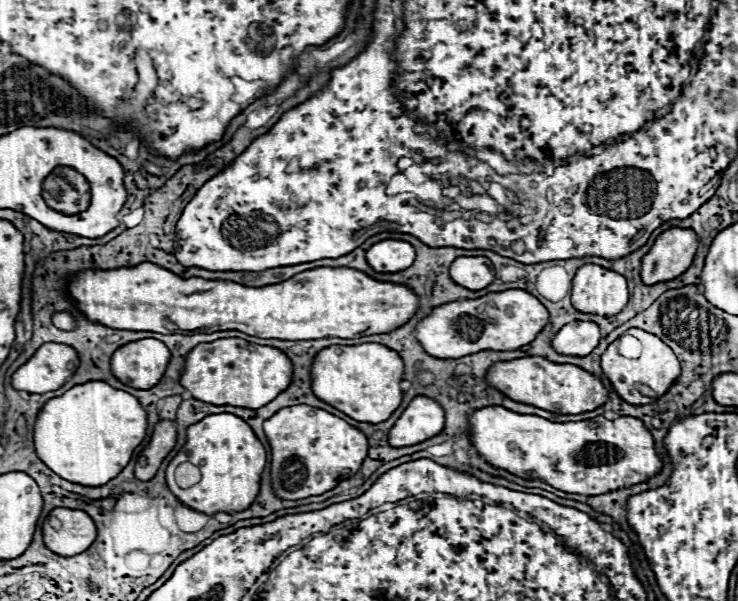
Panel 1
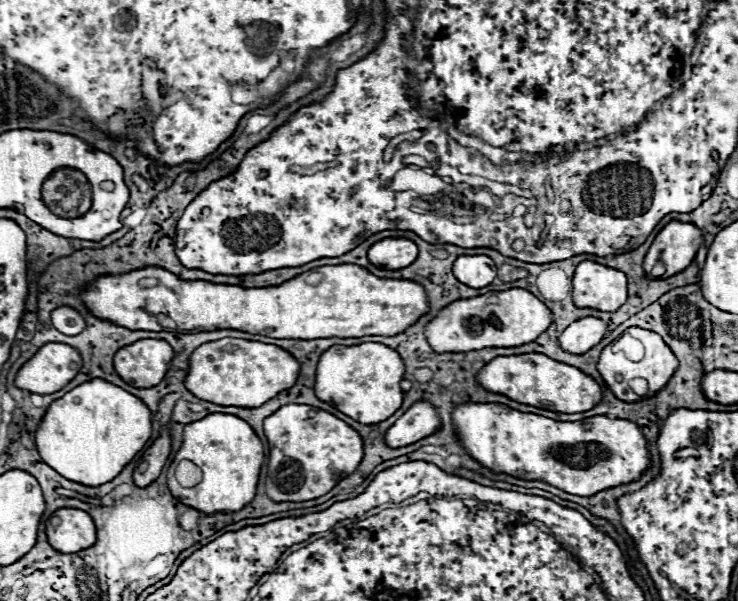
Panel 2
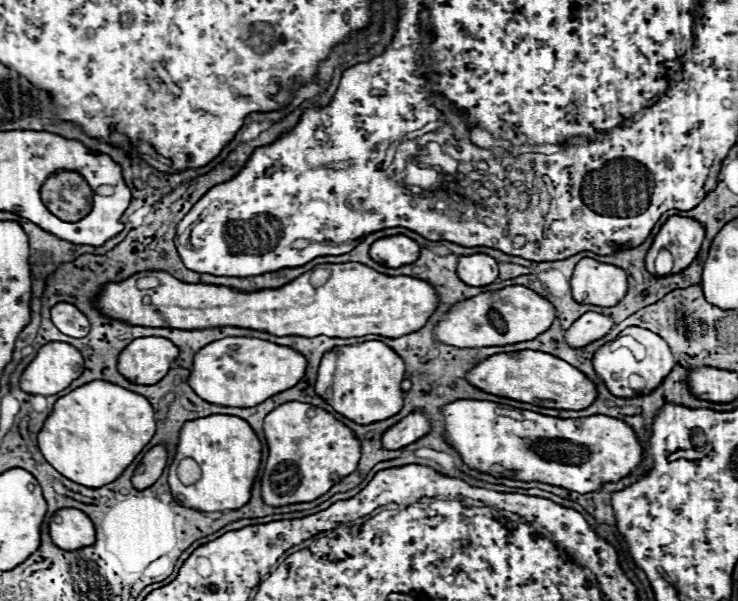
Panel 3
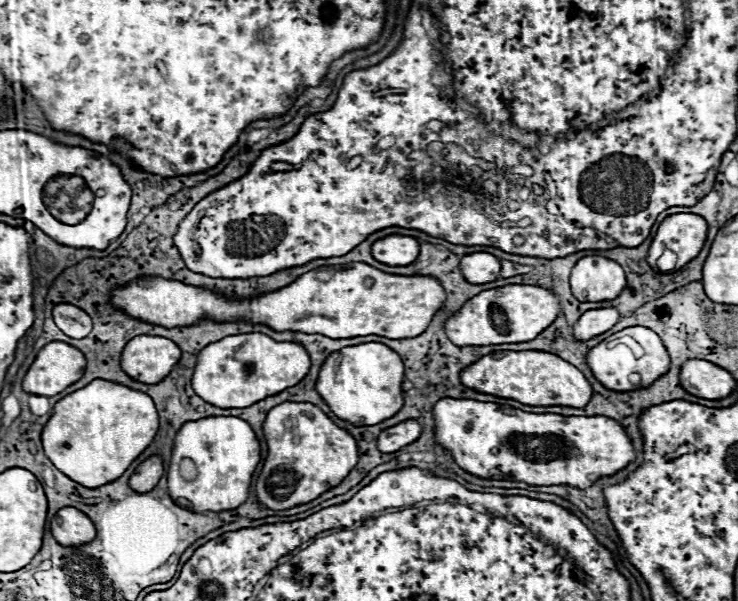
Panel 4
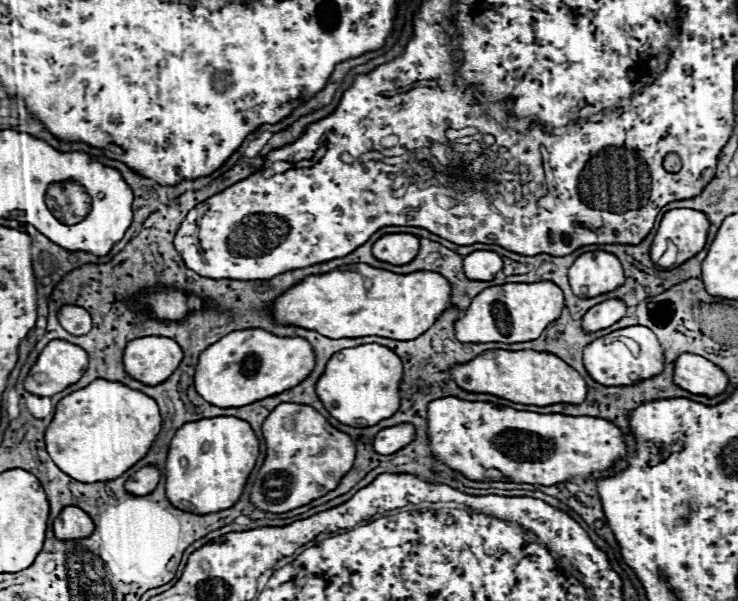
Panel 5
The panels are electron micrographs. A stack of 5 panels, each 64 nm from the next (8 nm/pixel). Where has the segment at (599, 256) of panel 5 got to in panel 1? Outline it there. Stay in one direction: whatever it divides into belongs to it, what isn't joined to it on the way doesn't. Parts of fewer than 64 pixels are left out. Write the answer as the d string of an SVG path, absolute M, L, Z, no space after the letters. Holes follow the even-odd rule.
M588 264L578 268L572 286L572 306L584 314L616 316L628 304L626 278L618 272Z

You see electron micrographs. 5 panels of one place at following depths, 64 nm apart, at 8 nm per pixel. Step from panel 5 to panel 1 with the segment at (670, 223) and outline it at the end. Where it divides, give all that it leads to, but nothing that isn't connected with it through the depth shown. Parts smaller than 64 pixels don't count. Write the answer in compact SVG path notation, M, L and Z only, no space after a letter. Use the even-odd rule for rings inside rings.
M670 228L662 232L650 252L642 258L640 276L644 284L658 284L660 280L674 280L686 272L694 260L698 238L688 228Z

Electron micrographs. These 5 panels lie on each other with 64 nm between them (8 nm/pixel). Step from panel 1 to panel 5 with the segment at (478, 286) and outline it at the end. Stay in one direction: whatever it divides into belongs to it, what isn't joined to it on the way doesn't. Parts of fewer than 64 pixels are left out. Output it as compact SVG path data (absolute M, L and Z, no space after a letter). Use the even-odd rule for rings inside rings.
M476 250L468 256L464 256L464 274L470 280L490 282L496 278L496 274L502 270L502 258L494 252Z

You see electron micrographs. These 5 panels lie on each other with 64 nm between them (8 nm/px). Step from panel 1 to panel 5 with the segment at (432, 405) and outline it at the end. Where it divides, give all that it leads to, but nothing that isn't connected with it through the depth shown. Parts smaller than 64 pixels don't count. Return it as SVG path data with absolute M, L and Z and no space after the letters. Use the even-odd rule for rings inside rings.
M398 424L384 428L374 438L374 450L378 454L394 454L406 444L410 444L416 436L416 428L412 424Z

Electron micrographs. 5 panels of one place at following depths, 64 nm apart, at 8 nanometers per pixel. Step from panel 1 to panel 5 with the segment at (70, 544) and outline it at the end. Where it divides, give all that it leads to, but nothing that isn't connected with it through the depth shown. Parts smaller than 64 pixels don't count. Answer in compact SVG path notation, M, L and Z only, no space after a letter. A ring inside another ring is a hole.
M66 506L60 516L54 520L54 536L58 540L78 540L78 538L88 538L94 532L92 518L76 508L76 506Z

